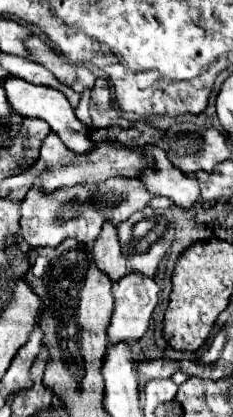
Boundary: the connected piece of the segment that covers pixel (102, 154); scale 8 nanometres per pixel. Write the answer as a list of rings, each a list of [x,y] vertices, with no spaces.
[[[51,133],[43,141],[41,157],[33,167],[35,167],[37,175],[41,177],[39,191],[43,195],[49,195],[61,187],[75,187],[81,183],[99,183],[99,181],[107,181],[111,177],[137,177],[141,173],[143,161],[139,161],[137,153],[121,151],[121,149],[109,147],[107,143],[103,143],[99,149],[91,151],[89,155],[75,155],[61,143],[61,139],[55,133]]]

